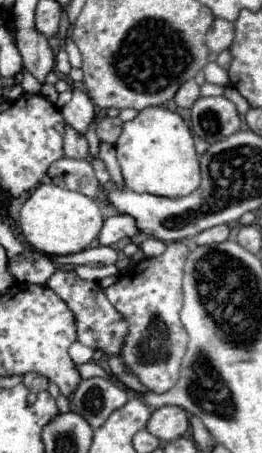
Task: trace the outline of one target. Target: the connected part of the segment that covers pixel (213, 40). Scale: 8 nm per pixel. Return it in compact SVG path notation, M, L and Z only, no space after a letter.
M216 18L212 28L208 30L206 34L206 46L218 54L222 50L226 50L234 40L234 24L228 22L228 20L222 20L222 18Z

